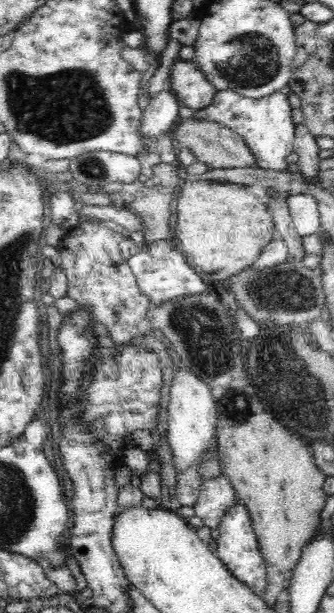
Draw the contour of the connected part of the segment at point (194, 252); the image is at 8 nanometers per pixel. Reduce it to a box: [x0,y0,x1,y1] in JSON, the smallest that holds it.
[175,180,276,281]

